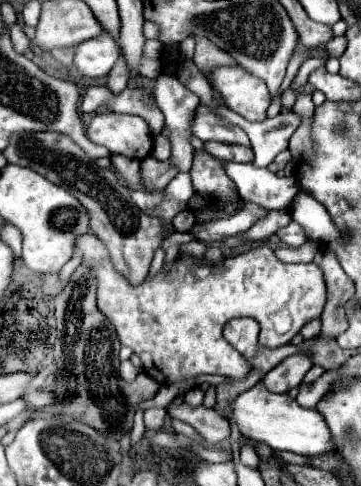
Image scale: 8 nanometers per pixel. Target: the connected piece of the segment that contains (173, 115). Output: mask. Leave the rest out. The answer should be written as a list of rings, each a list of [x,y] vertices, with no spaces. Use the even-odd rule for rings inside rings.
[[[166,73],[156,79],[153,96],[158,109],[164,113],[164,122],[170,131],[172,161],[180,171],[190,171],[194,157],[194,147],[190,143],[192,121],[200,99],[178,81],[170,83],[169,79]]]

